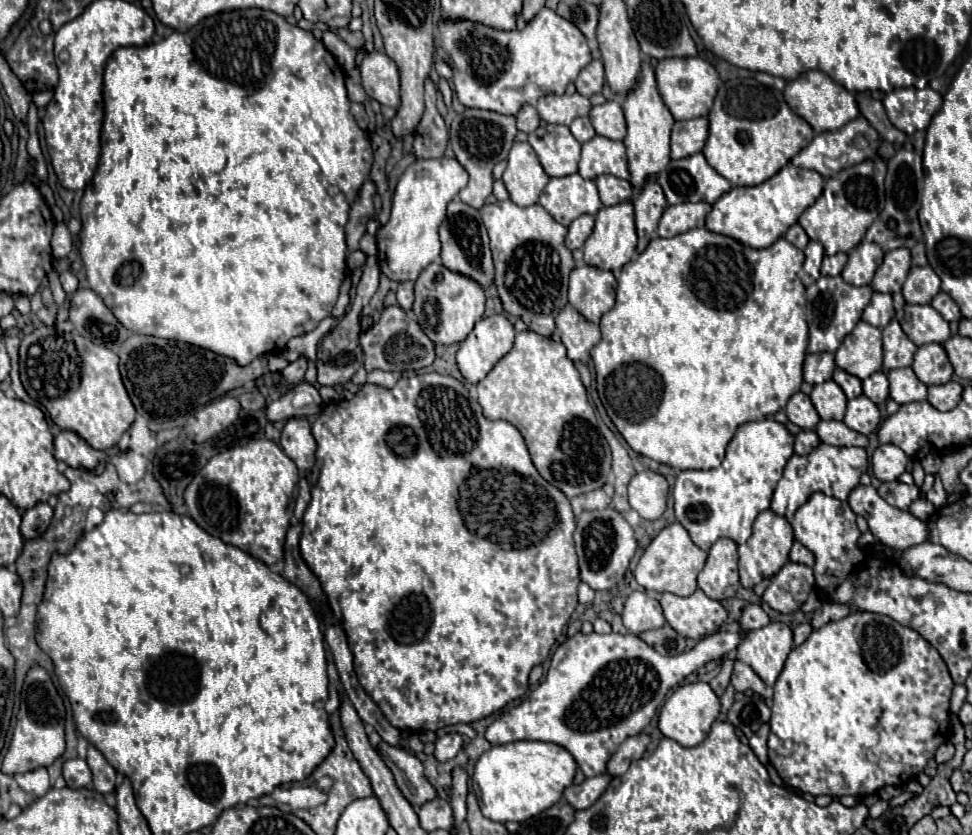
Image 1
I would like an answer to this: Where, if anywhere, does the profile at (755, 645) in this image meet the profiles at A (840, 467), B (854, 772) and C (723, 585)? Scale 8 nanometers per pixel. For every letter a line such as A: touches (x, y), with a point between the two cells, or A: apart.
A: apart
B: touches (783, 666)
C: apart

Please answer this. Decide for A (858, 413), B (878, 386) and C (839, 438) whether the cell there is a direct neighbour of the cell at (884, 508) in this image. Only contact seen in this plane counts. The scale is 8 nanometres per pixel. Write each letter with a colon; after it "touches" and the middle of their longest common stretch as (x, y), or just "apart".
A: apart
B: apart
C: apart

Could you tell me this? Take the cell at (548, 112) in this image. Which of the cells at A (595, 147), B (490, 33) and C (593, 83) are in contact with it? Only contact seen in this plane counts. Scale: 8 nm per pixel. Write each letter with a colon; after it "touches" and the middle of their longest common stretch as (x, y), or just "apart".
A: apart
B: touches (547, 94)
C: touches (582, 94)

